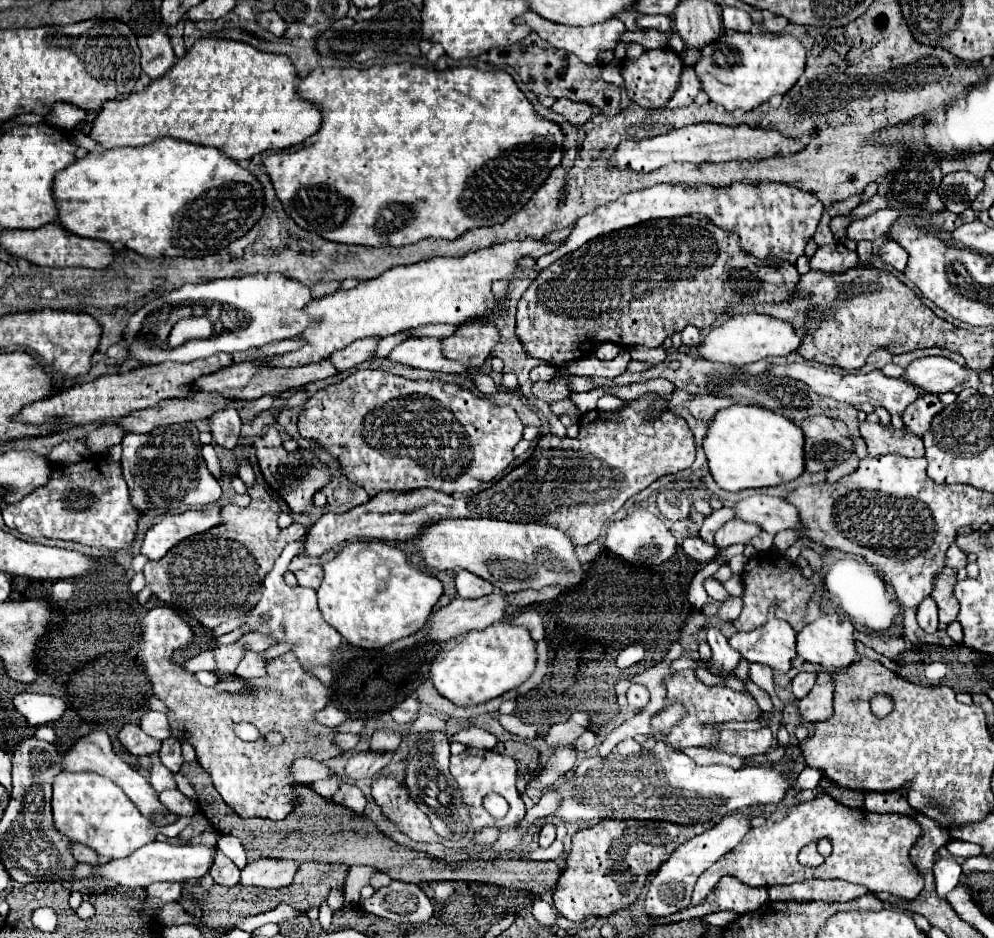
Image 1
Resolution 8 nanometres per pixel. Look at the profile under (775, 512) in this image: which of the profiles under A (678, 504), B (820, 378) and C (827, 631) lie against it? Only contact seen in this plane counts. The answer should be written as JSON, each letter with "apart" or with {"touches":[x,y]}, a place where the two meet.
{"A":"apart","B":"apart","C":"apart"}

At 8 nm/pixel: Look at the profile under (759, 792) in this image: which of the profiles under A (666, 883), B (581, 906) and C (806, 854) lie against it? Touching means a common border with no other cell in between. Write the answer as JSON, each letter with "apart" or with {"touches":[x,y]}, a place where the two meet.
{"A":{"touches":[729,814]},"B":{"touches":[690,823]},"C":"apart"}

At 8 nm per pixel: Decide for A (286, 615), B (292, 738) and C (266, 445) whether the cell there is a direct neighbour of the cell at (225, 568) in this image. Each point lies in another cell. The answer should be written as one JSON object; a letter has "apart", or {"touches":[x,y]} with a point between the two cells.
{"A":{"touches":[269,571]},"B":{"touches":[175,611]},"C":{"touches":[267,486]}}

